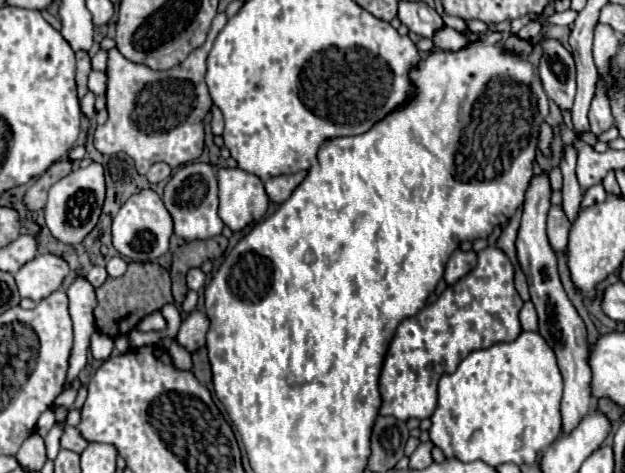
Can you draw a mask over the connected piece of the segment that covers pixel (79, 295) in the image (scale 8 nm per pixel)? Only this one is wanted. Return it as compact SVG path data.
M78 276L66 288L66 294L70 300L70 316L74 322L74 348L70 354L68 376L64 382L64 388L70 388L72 382L78 378L80 370L84 370L84 366L86 366L90 336L96 332L96 324L94 324L96 294L94 294L92 284L82 276Z

